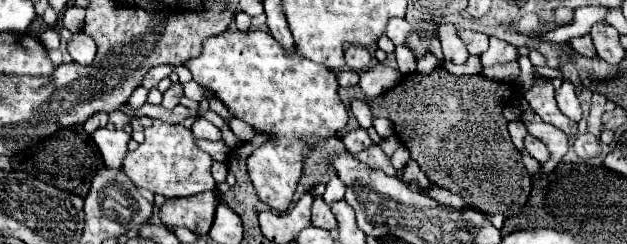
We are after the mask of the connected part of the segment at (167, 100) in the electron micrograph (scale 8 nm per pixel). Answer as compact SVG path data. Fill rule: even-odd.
M176 82L176 84L172 84L172 86L164 92L162 106L164 106L164 108L168 108L168 110L172 110L174 106L178 106L180 98L182 98L182 84L180 84L180 82Z

